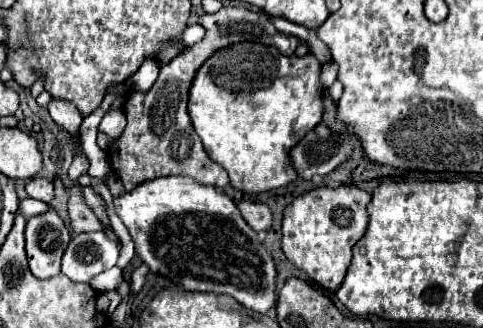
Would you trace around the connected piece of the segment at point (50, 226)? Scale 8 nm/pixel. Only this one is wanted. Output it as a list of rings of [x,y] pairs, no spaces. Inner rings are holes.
[[[53,209],[27,221],[25,241],[31,273],[37,279],[59,275],[61,257],[69,243],[69,231]]]

